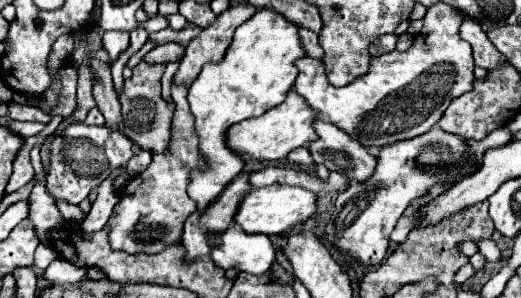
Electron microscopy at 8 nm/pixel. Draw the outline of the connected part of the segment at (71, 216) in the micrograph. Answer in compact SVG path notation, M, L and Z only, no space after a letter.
M56 200L56 206L58 206L58 210L60 210L60 214L64 216L66 222L74 222L74 224L78 224L78 222L84 218L84 214L80 212L78 206L64 204L64 200Z

